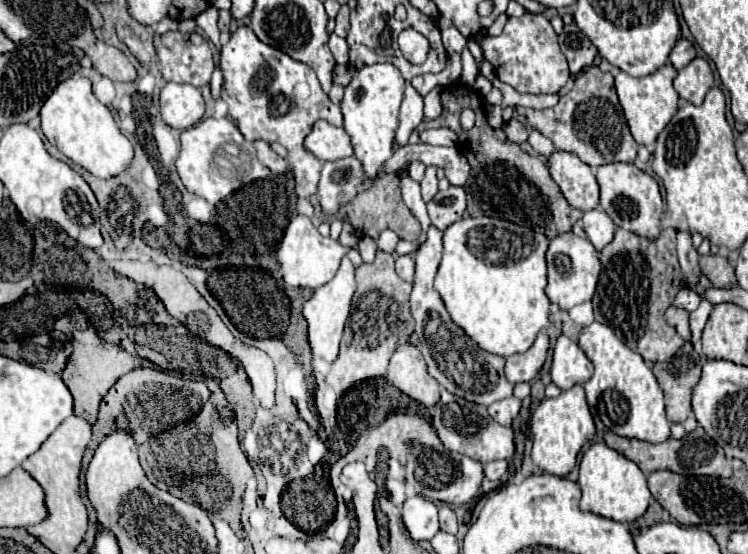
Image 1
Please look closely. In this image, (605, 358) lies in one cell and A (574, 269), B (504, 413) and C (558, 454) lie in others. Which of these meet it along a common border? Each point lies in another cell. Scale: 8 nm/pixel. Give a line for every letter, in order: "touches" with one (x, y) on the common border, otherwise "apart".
A: touches (588, 325)
B: apart
C: touches (591, 414)

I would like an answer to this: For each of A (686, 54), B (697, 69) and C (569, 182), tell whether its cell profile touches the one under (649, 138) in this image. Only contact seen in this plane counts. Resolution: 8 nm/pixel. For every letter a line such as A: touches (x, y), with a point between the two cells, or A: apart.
A: touches (673, 66)
B: touches (674, 86)
C: apart

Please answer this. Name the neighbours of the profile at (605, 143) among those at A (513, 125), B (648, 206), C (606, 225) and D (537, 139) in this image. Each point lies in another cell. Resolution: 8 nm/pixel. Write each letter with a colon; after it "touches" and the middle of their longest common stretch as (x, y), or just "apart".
A: touches (523, 121)
B: touches (614, 162)
C: apart
D: touches (545, 136)

